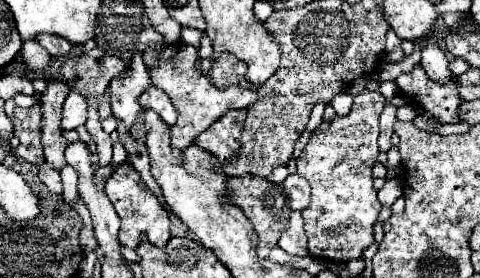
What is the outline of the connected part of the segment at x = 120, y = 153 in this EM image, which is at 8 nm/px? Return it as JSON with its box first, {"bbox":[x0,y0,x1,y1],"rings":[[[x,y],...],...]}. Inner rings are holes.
{"bbox":[110,132,126,168],"rings":[[[112,132],[110,138],[112,138],[112,146],[114,146],[114,160],[112,160],[112,166],[116,168],[118,164],[122,164],[122,162],[126,160],[126,148],[122,146],[122,142],[120,142],[120,138],[118,138],[118,132]]]}

